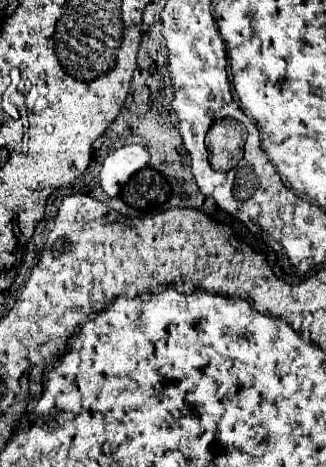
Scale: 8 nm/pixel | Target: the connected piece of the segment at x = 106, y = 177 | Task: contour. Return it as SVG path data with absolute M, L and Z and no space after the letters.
M126 145L136 149L116 149L104 159L102 171L100 171L100 185L108 197L116 197L120 193L120 187L142 167L148 165L150 153L144 145Z

